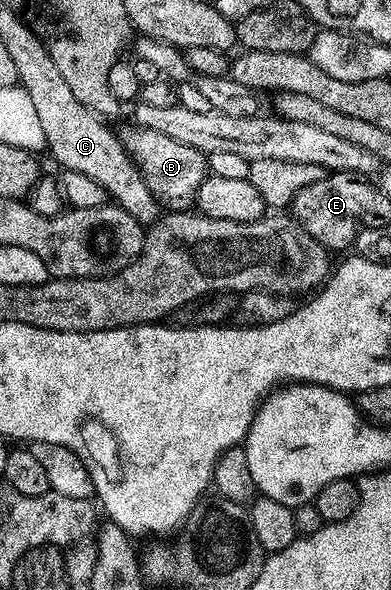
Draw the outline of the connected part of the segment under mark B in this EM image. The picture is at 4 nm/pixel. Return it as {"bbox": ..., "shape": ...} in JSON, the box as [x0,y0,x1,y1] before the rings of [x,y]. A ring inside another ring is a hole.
{"bbox":[120,125,208,212],"shape":[[[129,125],[120,131],[122,147],[130,155],[130,160],[138,167],[148,189],[167,212],[188,211],[195,206],[198,190],[208,174],[206,156],[192,149],[192,145],[183,145],[156,133],[156,129]]]}

